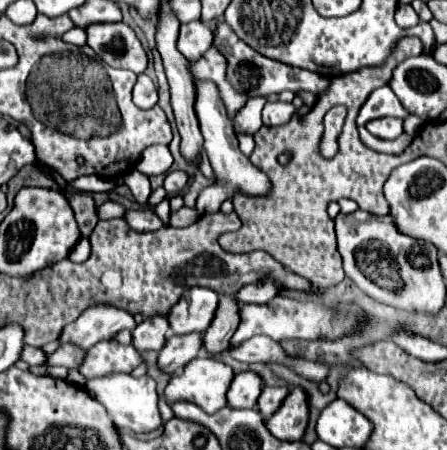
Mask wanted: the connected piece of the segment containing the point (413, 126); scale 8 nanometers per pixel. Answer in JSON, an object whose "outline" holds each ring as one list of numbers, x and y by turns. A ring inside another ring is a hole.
{"outline":[[409,115,409,117,407,117,405,121,403,121,403,127,405,127,405,133,407,133,407,135,411,135,411,137,415,137,415,135,419,133,421,125,423,125,423,119,419,119,417,115]]}

